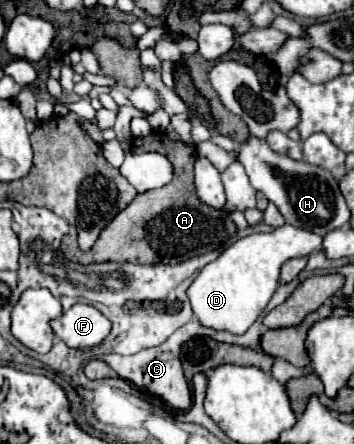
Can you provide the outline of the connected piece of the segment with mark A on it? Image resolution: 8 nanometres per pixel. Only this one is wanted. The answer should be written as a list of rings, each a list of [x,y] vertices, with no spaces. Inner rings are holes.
[[[152,131],[148,137],[134,139],[132,151],[134,153],[154,151],[154,153],[166,155],[166,159],[174,167],[174,177],[168,185],[160,189],[152,189],[136,195],[136,199],[106,225],[96,245],[82,255],[80,263],[132,261],[142,265],[152,265],[152,263],[176,265],[194,255],[222,249],[228,243],[228,239],[236,233],[236,225],[230,221],[226,213],[204,205],[196,197],[194,181],[192,181],[196,151],[182,141],[172,141],[164,131]]]

